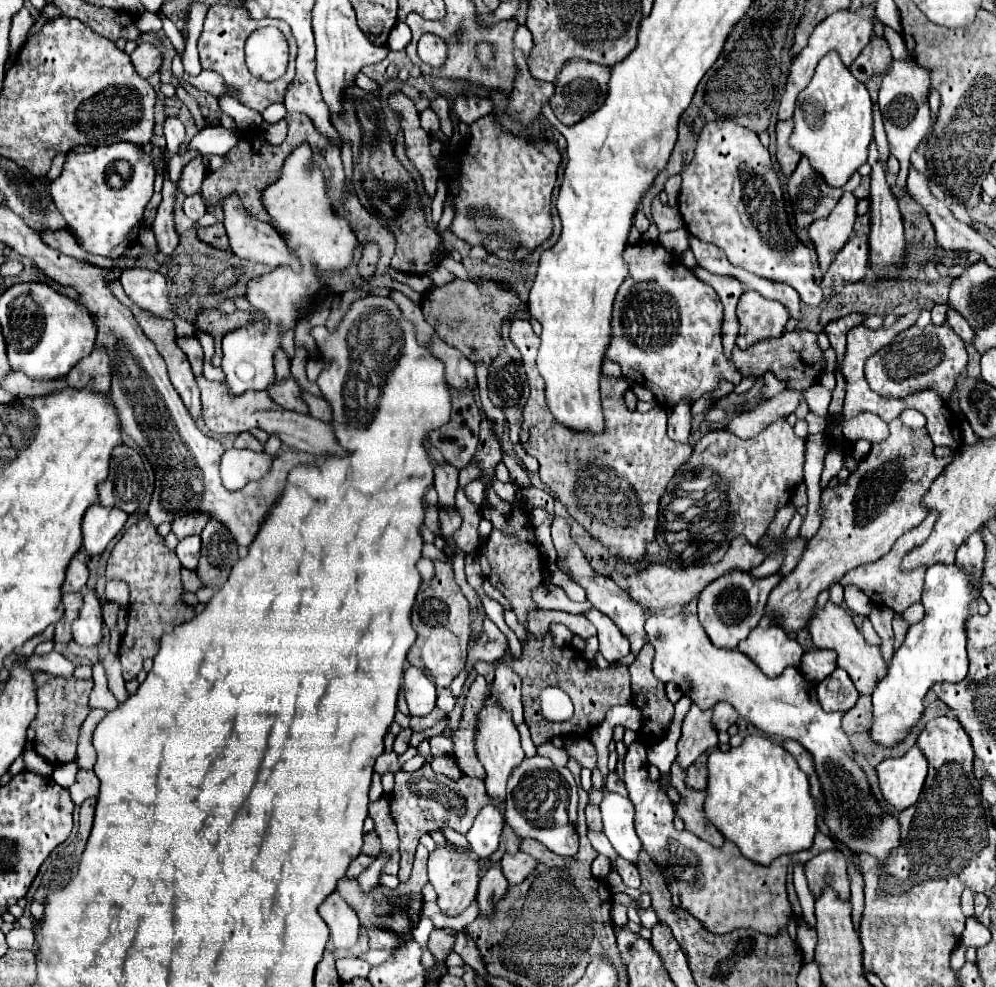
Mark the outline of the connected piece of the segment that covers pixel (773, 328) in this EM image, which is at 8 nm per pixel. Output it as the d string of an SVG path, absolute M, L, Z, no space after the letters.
M756 291L744 293L738 301L740 333L736 345L740 345L740 349L748 349L762 339L782 335L788 315L790 313L782 303L764 299Z

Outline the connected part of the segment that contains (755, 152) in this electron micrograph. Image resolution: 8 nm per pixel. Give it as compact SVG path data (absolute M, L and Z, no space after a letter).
M718 119L706 123L700 131L694 159L682 169L680 175L682 189L678 197L678 209L686 229L694 237L720 247L732 265L794 287L806 305L820 305L822 289L818 283L812 281L810 249L802 245L794 235L790 219L784 211L784 189L772 167L772 157L752 129L742 127L732 119Z

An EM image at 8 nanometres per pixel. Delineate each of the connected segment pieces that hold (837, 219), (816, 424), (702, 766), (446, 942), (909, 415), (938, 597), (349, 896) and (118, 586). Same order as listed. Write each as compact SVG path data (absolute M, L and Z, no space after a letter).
M846 193L826 219L816 219L808 227L808 237L814 243L822 271L830 267L834 255L850 239L854 221L856 221L856 197L852 193Z
M808 413L806 415L806 423L808 423L808 433L822 433L826 429L826 419L814 415L814 413Z
M706 751L706 753L702 753L690 767L688 767L688 771L686 771L686 787L690 787L690 789L704 789L706 787L706 759L708 759L708 753L710 751Z
M434 929L434 931L432 931L432 935L430 935L430 939L428 939L428 949L436 955L438 967L444 965L444 959L446 959L446 955L452 951L454 941L456 941L456 937L448 935L444 929Z
M906 409L899 415L900 421L906 425L906 427L924 427L926 419L922 413L916 413L915 409Z
M956 563L952 567L932 565L926 571L922 605L926 615L920 623L910 625L910 631L902 647L894 653L890 669L882 681L878 681L872 693L872 727L870 737L882 747L900 745L910 729L922 717L922 699L934 683L950 681L958 683L968 673L968 655L966 655L966 633L964 623L970 615L970 605L980 593L972 587L968 575Z
M418 845L416 855L414 855L414 869L412 877L408 883L400 883L396 889L386 889L382 885L376 885L370 893L362 893L358 889L358 881L350 881L342 877L338 881L338 893L356 909L362 927L378 927L378 929L392 929L396 933L406 933L414 929L420 921L420 909L422 909L422 887L428 883L428 871L426 871L426 861L428 861L428 849L424 845Z
M110 581L106 583L106 599L112 601L112 603L118 603L120 607L126 607L128 605L128 587L122 583L122 581Z

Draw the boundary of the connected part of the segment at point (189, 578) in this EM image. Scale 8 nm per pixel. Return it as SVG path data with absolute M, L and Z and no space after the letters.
M182 569L182 583L184 583L184 589L192 593L196 593L202 587L202 581L196 575L196 571L188 571L188 569Z

